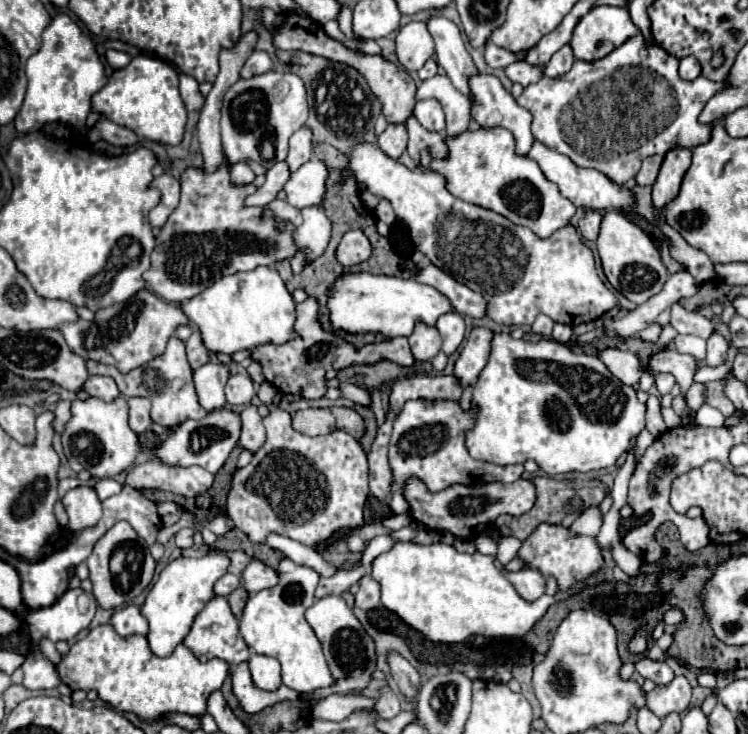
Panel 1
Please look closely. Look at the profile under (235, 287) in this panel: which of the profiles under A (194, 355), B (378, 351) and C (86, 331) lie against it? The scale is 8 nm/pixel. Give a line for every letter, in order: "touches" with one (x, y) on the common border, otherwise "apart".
A: touches (201, 338)
B: touches (285, 342)
C: touches (184, 313)

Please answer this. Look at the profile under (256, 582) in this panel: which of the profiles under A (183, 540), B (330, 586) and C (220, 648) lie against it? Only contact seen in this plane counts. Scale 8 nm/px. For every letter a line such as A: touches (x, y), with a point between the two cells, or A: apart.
A: apart
B: apart
C: apart

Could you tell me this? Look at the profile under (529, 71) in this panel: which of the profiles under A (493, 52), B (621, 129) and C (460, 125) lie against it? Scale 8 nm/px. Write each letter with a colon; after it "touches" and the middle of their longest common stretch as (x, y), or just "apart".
A: touches (511, 64)
B: touches (533, 82)
C: apart

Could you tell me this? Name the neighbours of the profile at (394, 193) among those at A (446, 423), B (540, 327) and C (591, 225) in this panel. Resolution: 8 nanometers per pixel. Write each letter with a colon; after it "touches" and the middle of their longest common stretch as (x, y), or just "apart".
A: apart
B: touches (544, 314)
C: touches (580, 233)

